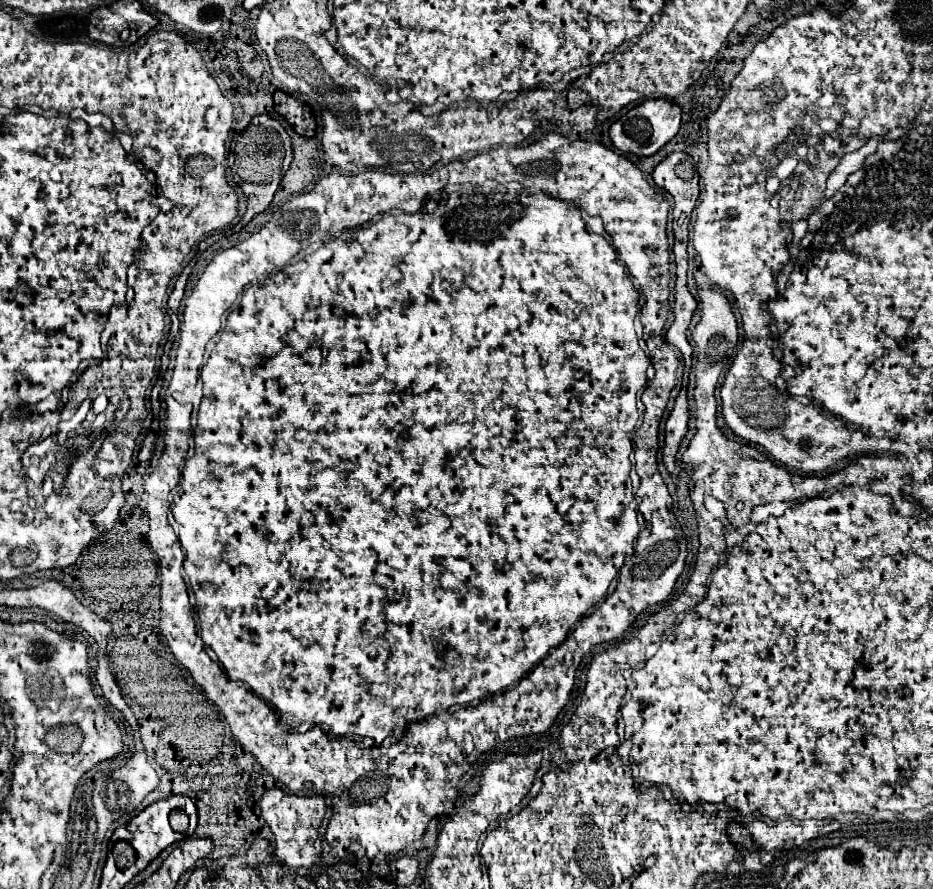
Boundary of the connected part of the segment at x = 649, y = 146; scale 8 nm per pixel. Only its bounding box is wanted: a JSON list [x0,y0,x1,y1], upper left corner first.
[609,98,681,156]

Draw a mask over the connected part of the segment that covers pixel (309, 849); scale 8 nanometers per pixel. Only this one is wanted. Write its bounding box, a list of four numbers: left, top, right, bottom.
[259,788,325,872]

